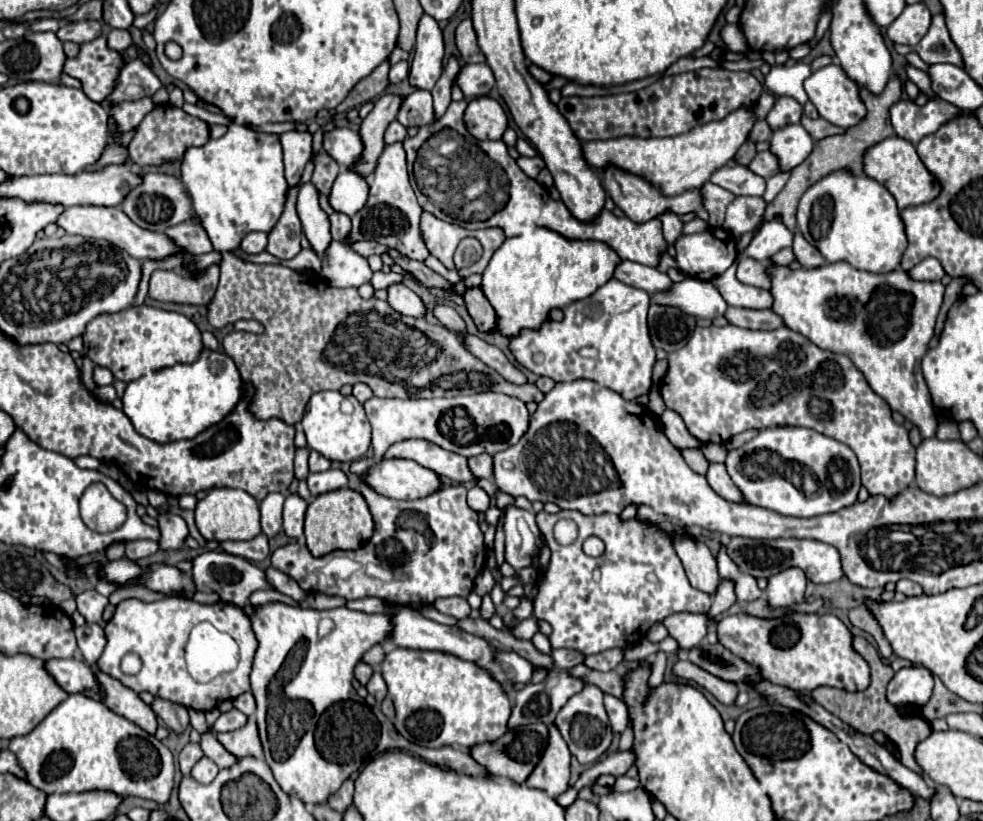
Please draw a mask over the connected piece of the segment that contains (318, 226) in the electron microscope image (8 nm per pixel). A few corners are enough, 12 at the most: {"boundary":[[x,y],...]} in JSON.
{"boundary":[[300,186],[296,210],[310,248],[322,258],[332,236],[320,192]]}

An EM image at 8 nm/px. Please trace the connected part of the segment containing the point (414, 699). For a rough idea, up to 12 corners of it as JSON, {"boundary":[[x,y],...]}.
{"boundary":[[394,648],[394,726],[426,748],[506,732],[510,698],[484,668]]}

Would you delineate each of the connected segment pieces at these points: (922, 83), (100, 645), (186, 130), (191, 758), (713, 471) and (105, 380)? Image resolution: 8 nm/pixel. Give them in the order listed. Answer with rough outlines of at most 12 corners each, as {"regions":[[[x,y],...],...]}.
{"regions":[[[906,64],[908,78],[926,94],[932,96],[930,78],[926,72]],[[98,624],[76,630],[78,650],[92,666],[106,646],[104,630]],[[156,106],[128,144],[140,166],[180,160],[204,146],[208,124]],[[186,744],[180,752],[180,770],[190,774],[202,758],[200,744]],[[710,464],[706,480],[728,502],[746,502],[724,464]],[[102,366],[94,368],[96,386],[112,384],[112,372]]]}

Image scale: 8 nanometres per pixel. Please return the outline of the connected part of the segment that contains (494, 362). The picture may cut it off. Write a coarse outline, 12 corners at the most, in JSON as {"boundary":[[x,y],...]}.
{"boundary":[[466,336],[468,350],[512,384],[528,378],[502,350]]}

